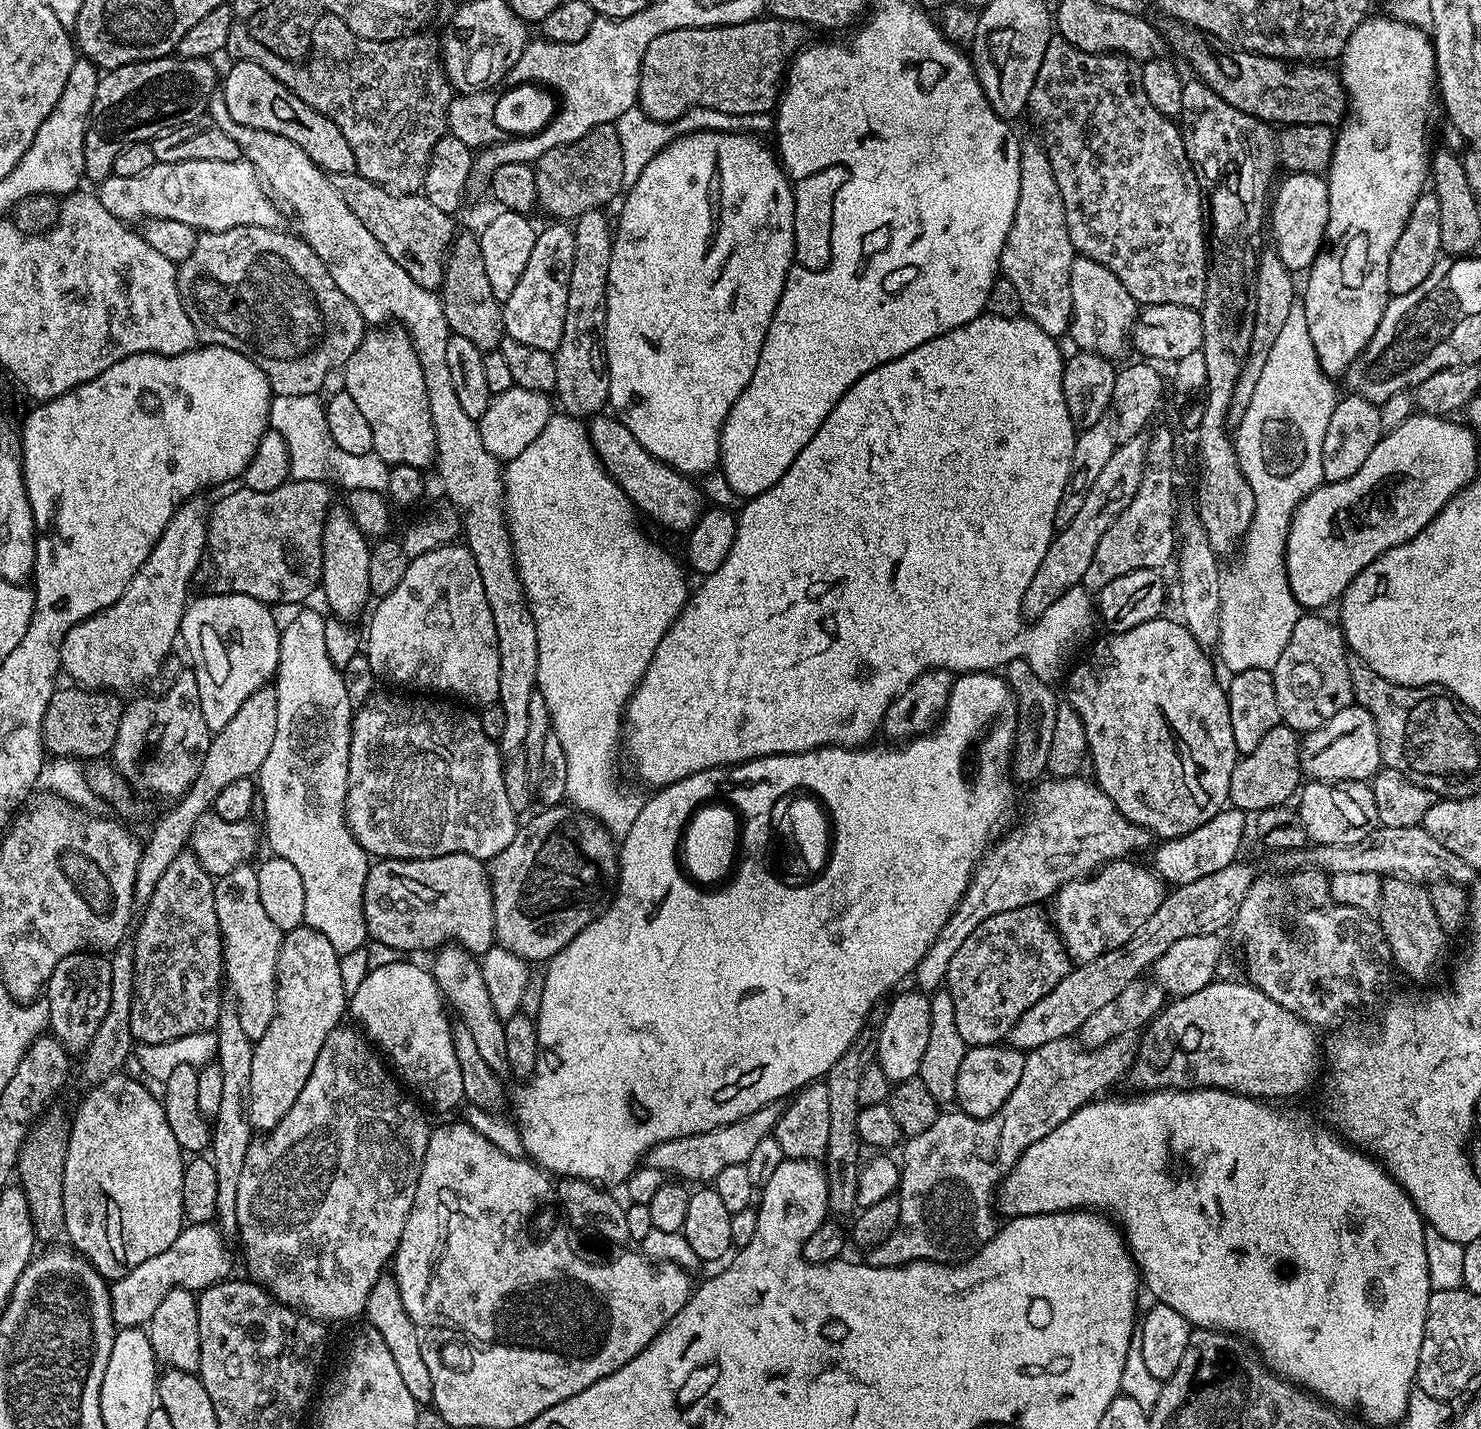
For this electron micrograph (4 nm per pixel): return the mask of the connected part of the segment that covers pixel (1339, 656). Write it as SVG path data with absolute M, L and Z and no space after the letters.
M1304 614L1290 633L1290 642L1286 642L1286 650L1282 650L1282 658L1270 671L1274 678L1274 694L1278 694L1278 710L1280 718L1297 734L1313 732L1318 726L1330 722L1338 710L1350 707L1352 699L1352 683L1350 682L1350 668L1348 658L1350 649L1344 642L1344 634L1339 623L1330 621L1324 614Z

